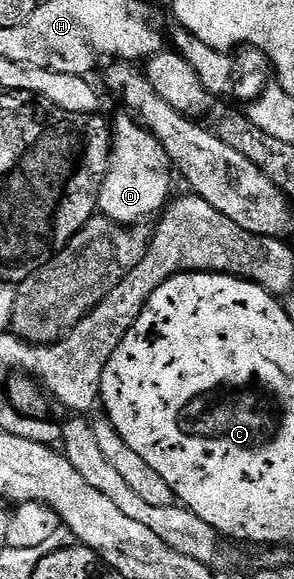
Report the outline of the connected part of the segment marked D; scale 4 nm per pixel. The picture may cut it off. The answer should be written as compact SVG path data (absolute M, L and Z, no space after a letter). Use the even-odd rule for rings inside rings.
M125 116L112 121L110 166L98 192L98 213L118 225L133 227L149 222L149 217L157 218L167 208L172 166L160 139L133 116Z

